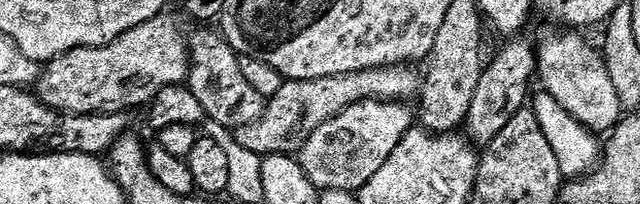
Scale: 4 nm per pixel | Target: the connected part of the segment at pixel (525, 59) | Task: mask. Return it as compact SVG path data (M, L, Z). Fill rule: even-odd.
M516 37L508 43L490 62L482 73L482 81L478 81L478 89L474 92L474 101L470 104L470 113L466 120L466 135L473 144L487 145L502 133L506 121L514 117L514 113L525 110L528 99L528 86L538 71L538 55L524 37Z

